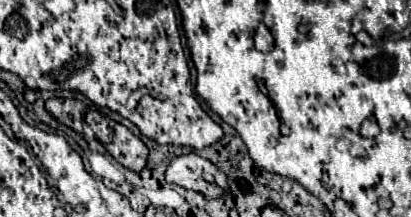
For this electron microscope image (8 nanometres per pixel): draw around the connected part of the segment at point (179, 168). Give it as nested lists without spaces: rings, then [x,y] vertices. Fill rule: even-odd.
[[[193,152],[177,156],[169,164],[165,178],[167,178],[167,182],[173,182],[173,184],[179,184],[183,188],[201,192],[201,194],[205,194],[209,198],[219,198],[223,194],[223,190],[229,186],[227,176],[213,162],[209,162],[207,158],[201,158],[201,156],[193,154]],[[205,172],[213,174],[215,184],[211,184],[211,182],[207,182],[203,178]]]

